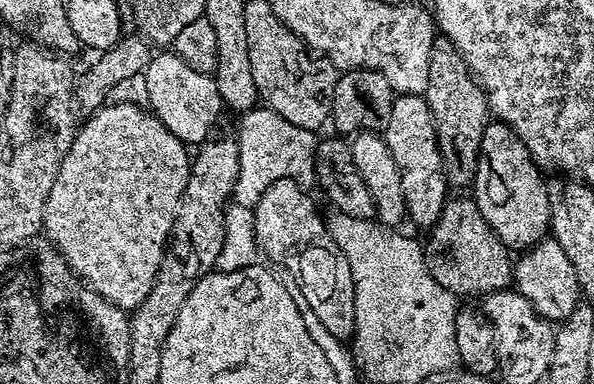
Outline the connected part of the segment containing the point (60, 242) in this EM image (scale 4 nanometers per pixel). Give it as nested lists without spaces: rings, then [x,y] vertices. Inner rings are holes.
[[[113,102],[110,106],[99,107],[85,123],[83,121],[80,123],[79,129],[74,133],[67,149],[60,157],[57,174],[53,178],[53,186],[50,187],[49,194],[46,196],[43,219],[44,233],[65,258],[65,262],[74,274],[78,275],[85,285],[99,292],[99,296],[103,296],[108,302],[113,302],[122,308],[132,307],[148,288],[153,277],[157,275],[161,266],[159,265],[161,252],[166,251],[167,239],[170,237],[171,207],[183,192],[190,174],[191,154],[190,151],[185,151],[188,150],[186,143],[178,140],[153,113],[142,110],[137,106],[132,106],[129,102]]]

